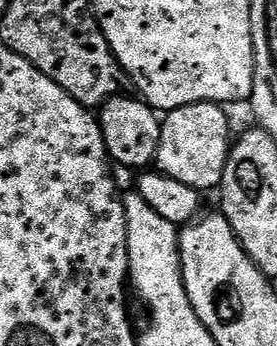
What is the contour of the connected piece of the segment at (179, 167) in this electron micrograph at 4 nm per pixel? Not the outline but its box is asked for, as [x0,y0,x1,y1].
[156,102,231,191]

